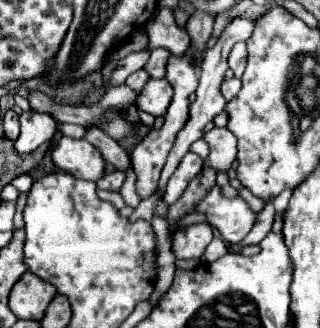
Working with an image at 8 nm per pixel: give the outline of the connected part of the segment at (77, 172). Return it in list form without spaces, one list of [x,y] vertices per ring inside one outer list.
[[[63,136],[55,144],[51,156],[55,166],[69,172],[73,178],[97,182],[105,174],[105,160],[101,152],[87,140]]]

